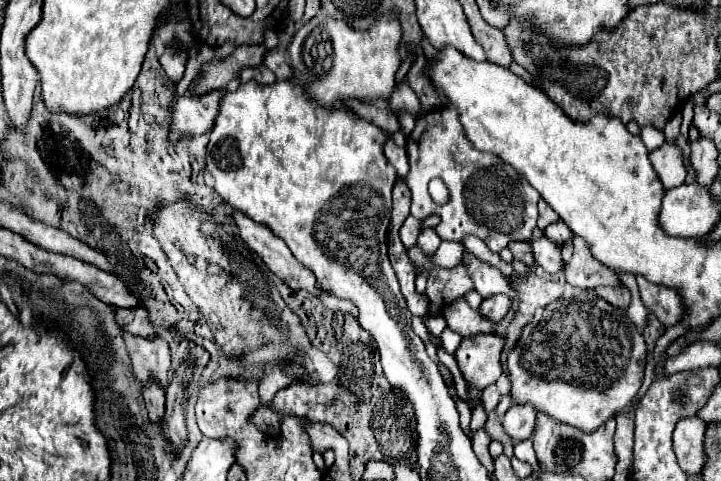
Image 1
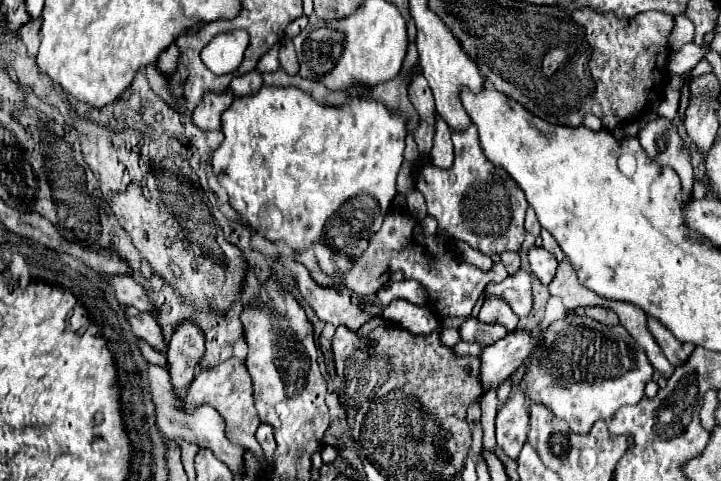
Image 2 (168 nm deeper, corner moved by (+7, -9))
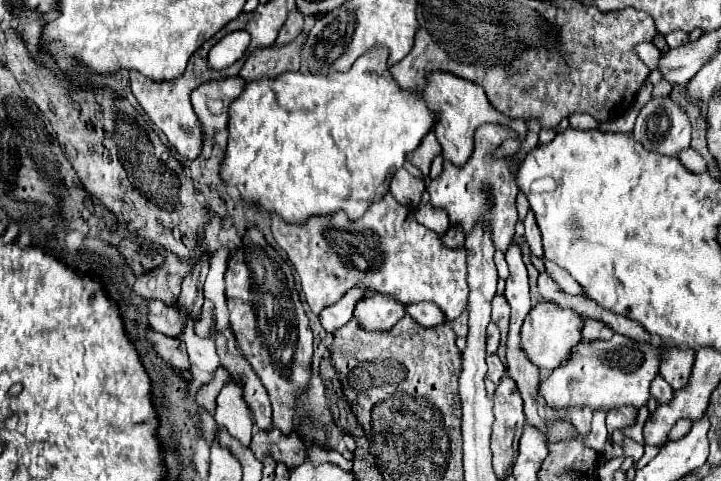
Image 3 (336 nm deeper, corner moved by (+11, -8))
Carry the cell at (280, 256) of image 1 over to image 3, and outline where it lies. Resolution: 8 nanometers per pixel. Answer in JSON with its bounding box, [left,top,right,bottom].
[354,295,406,331]

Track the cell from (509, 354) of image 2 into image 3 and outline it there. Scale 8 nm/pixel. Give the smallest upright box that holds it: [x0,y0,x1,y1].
[522,301,584,371]

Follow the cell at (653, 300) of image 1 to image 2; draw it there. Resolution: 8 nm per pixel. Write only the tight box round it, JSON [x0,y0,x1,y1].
[648,318,694,366]

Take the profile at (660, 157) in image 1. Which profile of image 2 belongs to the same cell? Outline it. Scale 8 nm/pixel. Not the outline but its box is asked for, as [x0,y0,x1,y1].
[638,116,694,196]

